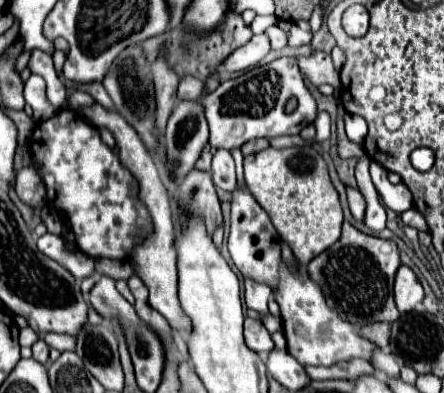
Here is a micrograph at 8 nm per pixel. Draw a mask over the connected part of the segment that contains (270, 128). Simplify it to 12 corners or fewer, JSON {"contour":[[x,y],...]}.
{"contour":[[294,58],[198,100],[210,148],[300,134],[318,108]]}

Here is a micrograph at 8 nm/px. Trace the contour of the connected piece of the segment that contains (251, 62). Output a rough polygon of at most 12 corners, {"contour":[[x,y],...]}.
{"contour":[[266,34],[234,50],[224,70],[236,72],[260,64],[270,52]]}

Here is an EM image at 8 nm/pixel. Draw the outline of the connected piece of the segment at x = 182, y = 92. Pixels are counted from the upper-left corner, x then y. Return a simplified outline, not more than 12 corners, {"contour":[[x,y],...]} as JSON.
{"contour":[[184,78],[178,100],[194,100],[202,94],[204,82]]}

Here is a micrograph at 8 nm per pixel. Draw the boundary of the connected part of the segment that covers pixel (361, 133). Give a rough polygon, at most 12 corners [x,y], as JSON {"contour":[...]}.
{"contour":[[346,113],[345,131],[352,142],[366,138],[368,126],[359,115]]}

